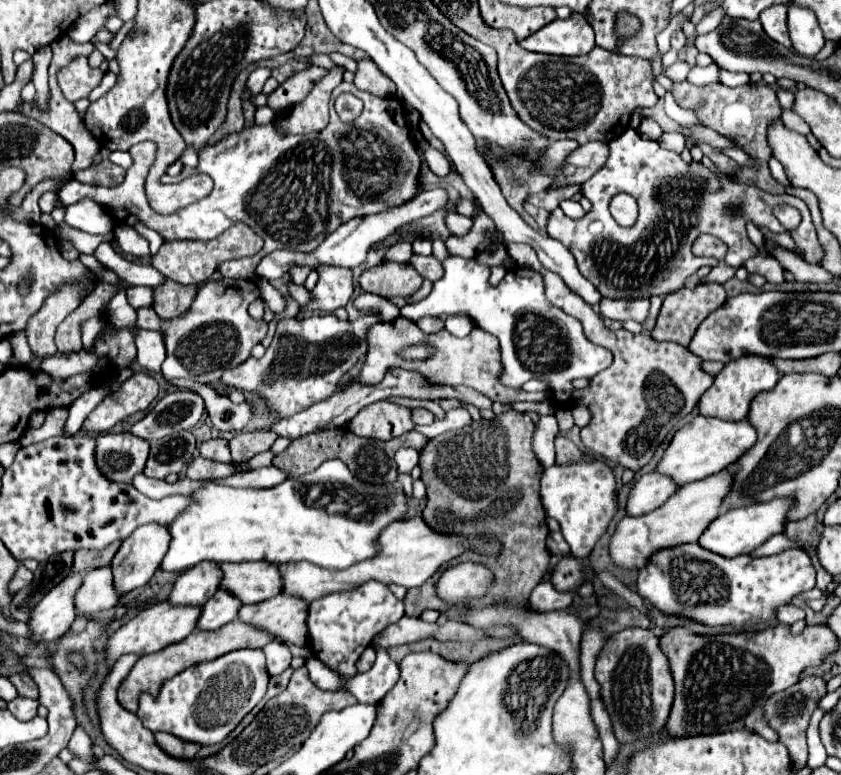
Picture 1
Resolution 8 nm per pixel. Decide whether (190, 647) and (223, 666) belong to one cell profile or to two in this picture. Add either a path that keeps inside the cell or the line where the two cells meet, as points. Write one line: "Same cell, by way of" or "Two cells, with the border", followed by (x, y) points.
Two cells, with the border (159, 692), (167, 680), (177, 676), (177, 674), (186, 670), (189, 666), (199, 662), (215, 660), (215, 658), (235, 650), (262, 649)

